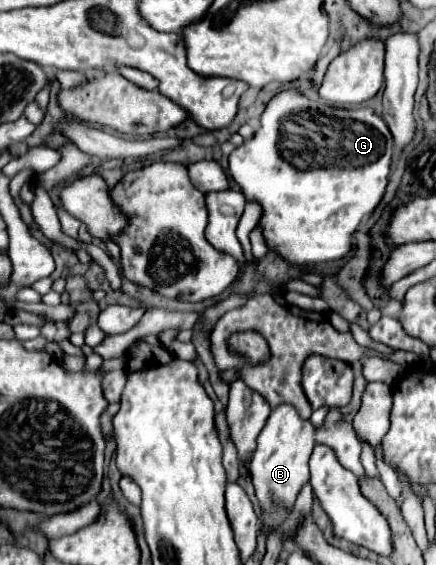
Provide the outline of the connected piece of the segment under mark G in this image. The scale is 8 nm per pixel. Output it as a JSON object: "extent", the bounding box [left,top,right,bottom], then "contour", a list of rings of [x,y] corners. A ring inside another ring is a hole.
{"extent":[230,91,392,265],"contour":[[[282,91],[280,95],[276,95],[268,105],[266,111],[262,113],[262,125],[260,129],[254,133],[254,137],[246,143],[242,143],[238,149],[232,151],[230,155],[230,173],[232,179],[242,187],[242,193],[246,195],[246,199],[256,199],[260,201],[264,213],[260,219],[260,225],[264,227],[264,237],[268,247],[276,249],[284,259],[290,259],[292,263],[304,265],[304,263],[324,263],[324,261],[338,261],[344,259],[350,251],[352,251],[352,235],[358,229],[362,217],[370,215],[374,211],[374,207],[380,203],[386,183],[388,183],[388,175],[390,175],[390,159],[392,159],[392,135],[386,127],[386,123],[370,109],[370,107],[360,107],[360,109],[334,109],[328,107],[324,103],[318,101],[310,101],[306,97],[302,97],[296,91]]]}

